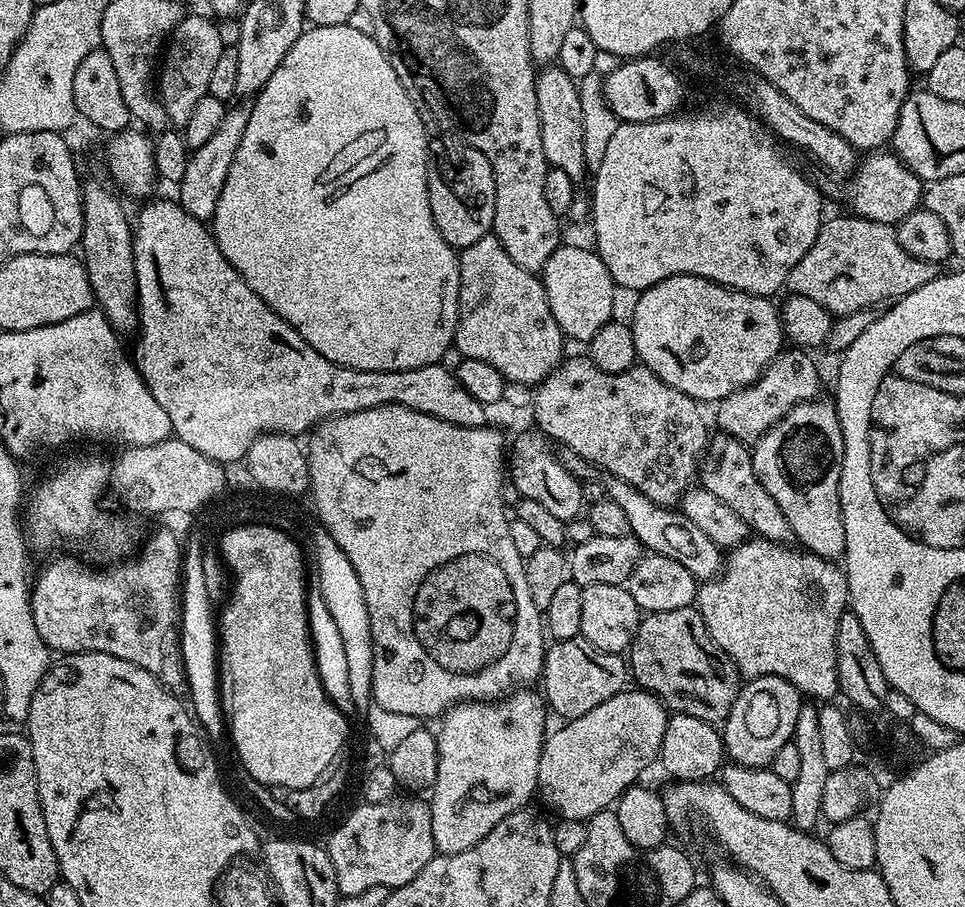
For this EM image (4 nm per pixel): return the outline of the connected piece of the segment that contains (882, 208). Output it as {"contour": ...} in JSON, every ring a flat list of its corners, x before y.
{"contour":[[872,150,865,156,868,157,865,160,863,157,857,163,855,172,846,180,848,185,844,188,844,200,848,203,847,211,851,215,860,216,863,220,873,220,895,226,900,223,902,218,906,218,906,214,910,214,914,209,921,207,925,185,891,150]]}

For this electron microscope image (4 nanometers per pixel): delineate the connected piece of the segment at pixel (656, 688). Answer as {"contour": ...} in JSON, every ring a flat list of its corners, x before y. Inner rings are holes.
{"contour":[[699,608,650,612,641,619,626,656,630,676,641,689,657,697,669,713,693,715,719,725,730,714,742,687,736,663,710,638]]}

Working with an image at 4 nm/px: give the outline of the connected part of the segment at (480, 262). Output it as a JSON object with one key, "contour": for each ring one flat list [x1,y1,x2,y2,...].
{"contour":[[494,234,459,249,458,263,460,309,455,351,460,351,459,355,465,360,478,358,478,362,490,362,509,385,541,384,566,356,566,337,558,322,554,322,554,314,550,314,550,302,546,302,541,277,522,270]]}

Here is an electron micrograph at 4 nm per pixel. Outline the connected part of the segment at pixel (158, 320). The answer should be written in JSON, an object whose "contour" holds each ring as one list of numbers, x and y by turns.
{"contour":[[152,198,147,201,148,204,144,209,141,210,137,216,134,216,134,235,132,237,132,249,134,250,134,266,136,267,136,298,138,301,138,333,140,332,140,337,136,340,136,356,134,352,134,363,136,368,140,371,141,378,144,379,148,384,148,389,150,394,154,396,158,402,158,406,162,406,162,410,166,410,166,414,170,414,170,426,172,427,174,436,181,439,182,442,186,442,187,445,192,446,194,450,201,451,206,458,210,460,215,460,217,463,223,466,230,466,235,460,243,461,247,457,250,446,257,440,260,436,264,435,265,432,282,432,286,436,299,437,300,432,307,433,309,430,316,427,317,424,322,420,329,420,331,416,345,416,346,414,354,414,358,410,370,410,371,408,377,408,378,406,386,406,387,404,397,404,398,406,406,406,410,410,418,410,422,414,430,414,434,418,442,418,446,422,451,424,457,424,463,428,482,428,489,423,488,412,489,409,478,403,465,388,460,385,458,378,456,377,455,371,451,367,444,368,443,363,439,364,427,364,426,366,418,366,414,370,354,370,353,368,347,368,341,364,332,364,326,357,322,354,318,354,318,350,314,350,314,346,307,344,304,339,301,338,294,329,286,323,284,319,281,318,277,312,273,312,272,309,266,306,266,302,262,302,262,298,258,298,258,294,254,294,254,290,250,290,248,283,242,278,242,274,238,274,238,270,234,270,234,266,230,266,230,262,225,258,222,253,220,253,220,247,216,241,216,237,212,235,211,227,205,221,199,220,191,216,187,210,185,210,179,202,175,199,172,200,156,200,157,198]]}

